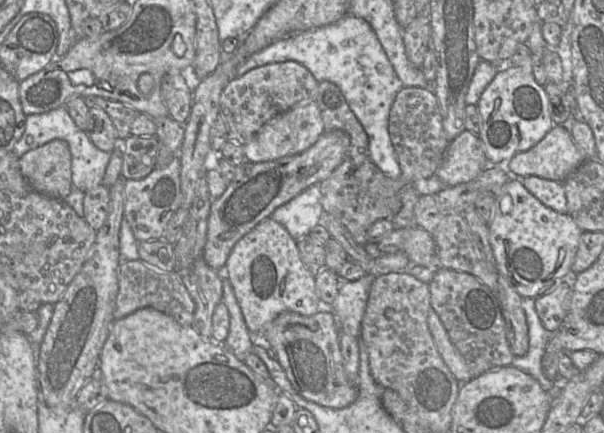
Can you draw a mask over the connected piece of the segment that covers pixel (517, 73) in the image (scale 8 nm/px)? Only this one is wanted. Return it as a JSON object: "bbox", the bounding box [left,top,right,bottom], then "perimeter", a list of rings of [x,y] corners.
{"bbox":[477,57,554,165],"perimeter":[[[533,57],[517,66],[497,67],[498,72],[484,89],[477,107],[482,118],[479,137],[488,164],[505,165],[517,153],[525,152],[540,142],[554,122],[544,86],[533,75]]]}

